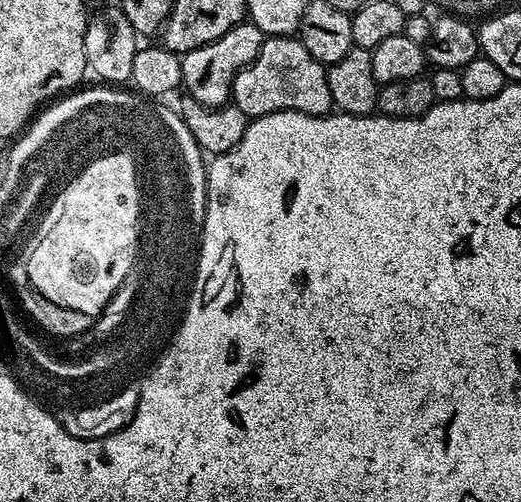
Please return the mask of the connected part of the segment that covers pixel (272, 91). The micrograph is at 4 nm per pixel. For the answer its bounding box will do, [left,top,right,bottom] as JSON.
[230,36,334,120]

